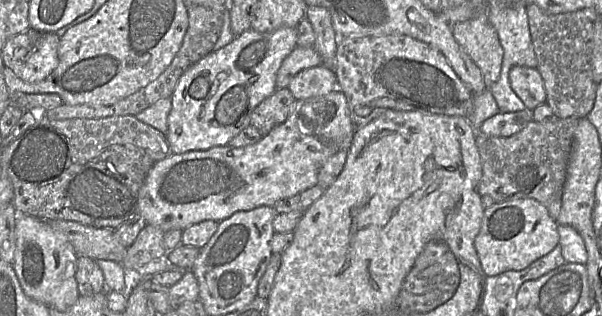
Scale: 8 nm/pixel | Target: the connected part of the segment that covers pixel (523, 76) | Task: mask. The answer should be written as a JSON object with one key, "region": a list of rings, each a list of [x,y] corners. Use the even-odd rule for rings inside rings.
{"region":[[[513,66],[509,72],[509,82],[527,109],[533,110],[546,103],[544,82],[537,68]]]}

